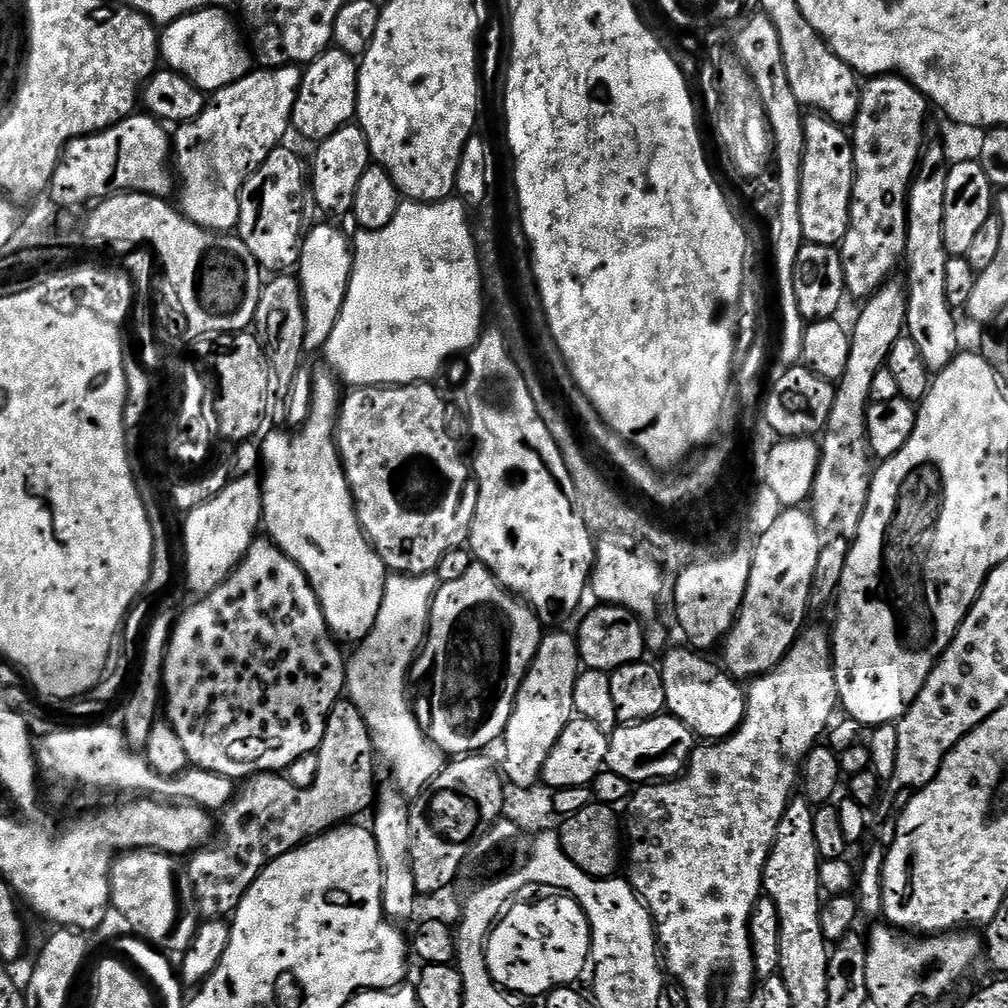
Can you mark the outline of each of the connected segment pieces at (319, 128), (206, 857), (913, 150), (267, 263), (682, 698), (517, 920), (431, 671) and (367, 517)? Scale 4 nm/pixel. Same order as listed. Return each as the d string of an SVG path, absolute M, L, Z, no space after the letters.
M339 50L323 52L317 60L307 65L300 77L298 98L292 111L291 127L294 132L311 142L319 142L349 127L356 120L359 77L357 61L350 54Z
M342 698L334 706L318 755L320 765L316 781L307 789L306 794L296 794L300 796L292 796L294 788L291 783L276 784L277 777L271 772L259 772L257 776L245 779L242 787L233 796L232 803L223 809L219 817L221 820L218 820L218 835L214 842L201 848L199 852L191 853L187 861L188 880L196 891L196 904L200 907L201 917L202 915L208 916L204 918L231 917L242 902L245 890L256 881L258 874L271 860L294 850L300 844L305 844L307 840L319 836L321 832L328 832L331 828L351 821L359 812L364 812L367 808L369 811L373 807L374 797L378 792L378 783L376 784L378 757L372 746L372 732L351 700Z
M900 74L871 77L863 85L860 94L860 110L851 129L852 149L856 163L856 181L852 187L852 209L850 226L846 238L839 245L844 257L847 295L867 298L884 284L889 283L892 271L901 267L908 251L908 194L912 189L912 180L922 161L925 151L924 123L928 120L930 101L915 86Z
M287 146L275 148L268 155L266 162L257 172L249 176L240 192L240 223L238 235L242 242L246 242L246 250L254 254L261 269L268 274L284 274L295 269L300 262L300 248L304 226L304 196L306 200L306 164L300 161L296 152L291 152Z
M669 647L663 653L664 661L658 664L666 686L667 711L678 717L697 737L705 736L705 741L715 742L733 736L744 722L745 689L719 663L711 664L704 657L707 655L691 647L683 647Z
M562 894L514 904L488 933L488 970L495 983L509 994L521 992L524 996L540 998L564 985L575 985L580 964L584 964L584 952L588 952L588 924L584 924L580 908Z
M474 562L462 578L457 578L455 582L443 582L436 591L436 597L432 600L432 613L428 619L428 635L424 637L424 647L420 649L414 665L414 676L420 679L420 685L414 688L414 707L416 717L424 731L427 732L429 740L435 742L440 747L440 751L452 758L459 758L469 754L480 754L492 743L499 741L503 737L506 726L510 722L510 714L516 705L516 696L520 693L520 687L524 681L524 676L528 673L528 667L532 665L532 660L536 657L536 652L540 649L542 639L542 621L523 600L512 595L508 589L498 582L498 578L488 569L485 564Z
M432 382L397 384L396 387L357 387L349 391L342 408L342 419L338 424L338 447L340 459L344 461L344 470L348 473L348 485L352 488L352 497L356 500L356 513L360 525L368 535L372 547L382 558L385 569L405 576L427 576L435 573L436 567L450 554L450 550L465 547L472 535L472 519L476 517L476 503L480 497L480 485L474 479L473 469L464 461L454 437L448 433L448 408L440 397L437 385Z

